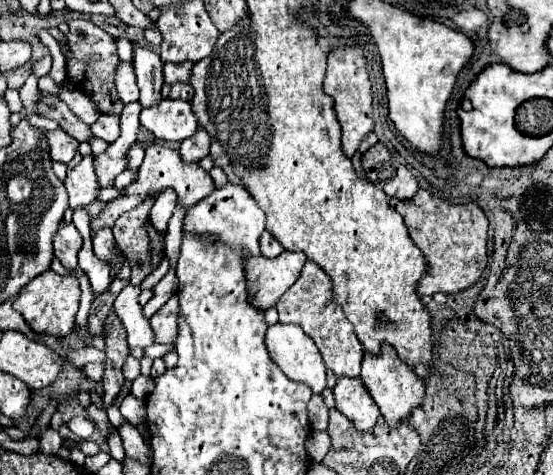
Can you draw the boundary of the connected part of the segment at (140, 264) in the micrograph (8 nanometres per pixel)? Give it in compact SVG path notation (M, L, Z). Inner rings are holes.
M146 199L142 205L134 207L132 211L124 213L112 227L116 245L120 251L128 257L132 267L130 285L140 285L146 275L150 275L150 239L144 231L144 221L148 219L148 213L154 205L154 199Z

